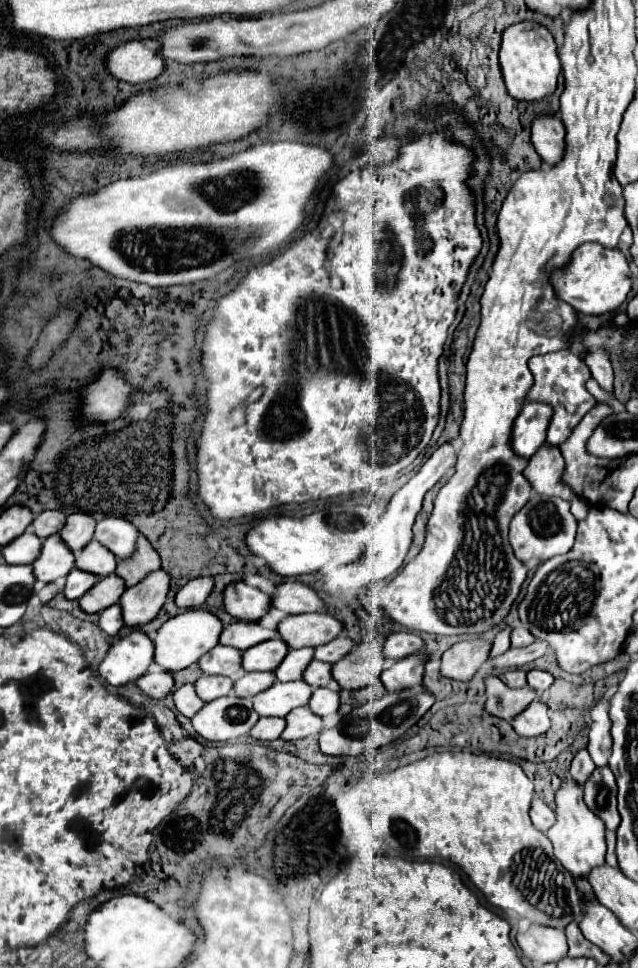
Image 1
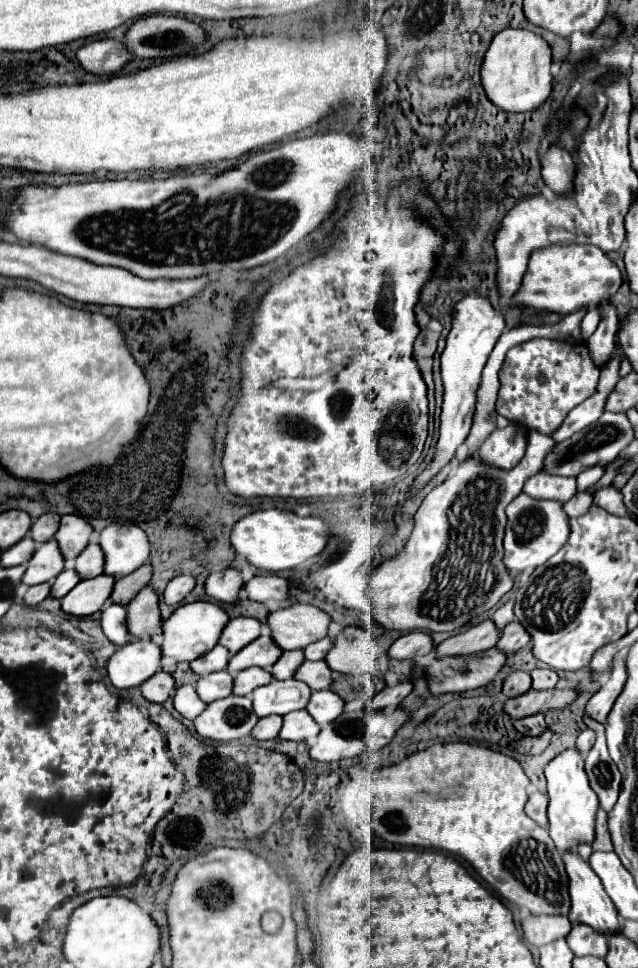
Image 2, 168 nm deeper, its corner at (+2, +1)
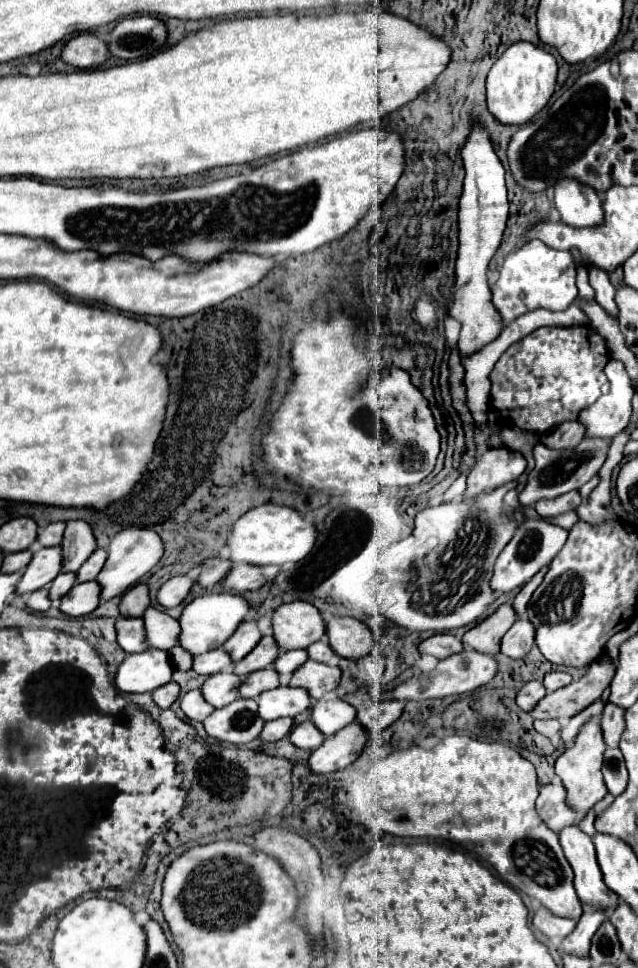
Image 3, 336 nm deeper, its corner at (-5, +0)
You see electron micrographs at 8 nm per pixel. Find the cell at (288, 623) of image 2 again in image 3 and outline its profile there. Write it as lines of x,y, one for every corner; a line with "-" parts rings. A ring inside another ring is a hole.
307,601
281,605
273,615
273,637
281,651
307,649
325,637
325,621
317,607

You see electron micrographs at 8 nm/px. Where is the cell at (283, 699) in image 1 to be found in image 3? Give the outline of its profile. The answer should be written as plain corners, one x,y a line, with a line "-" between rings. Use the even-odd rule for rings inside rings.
275,687
257,697
259,717
273,721
281,717
295,717
311,707
311,697
303,687

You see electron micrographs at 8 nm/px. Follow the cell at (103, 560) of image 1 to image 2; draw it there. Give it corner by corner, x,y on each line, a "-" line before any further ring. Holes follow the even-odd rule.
92,542
76,558
76,572
84,580
84,578
100,576
102,570
104,570
104,554
100,552
100,546

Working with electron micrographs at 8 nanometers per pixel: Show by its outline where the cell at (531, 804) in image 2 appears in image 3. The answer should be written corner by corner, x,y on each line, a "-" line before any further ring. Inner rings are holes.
551,783
539,789
537,797
537,813
545,821
545,825
559,833
563,827
577,823
577,813
565,805
565,789
561,783

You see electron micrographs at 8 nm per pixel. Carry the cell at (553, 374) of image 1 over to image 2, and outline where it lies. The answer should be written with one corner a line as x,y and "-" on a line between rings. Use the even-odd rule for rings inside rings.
532,338
506,354
500,368
500,392
496,412
512,422
522,422
540,434
552,434
564,416
596,392
600,368
592,362
584,342
558,342

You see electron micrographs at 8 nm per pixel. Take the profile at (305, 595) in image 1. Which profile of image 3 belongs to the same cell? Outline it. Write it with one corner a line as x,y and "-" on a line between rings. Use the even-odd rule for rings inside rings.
233,565
233,569
229,571
229,575
225,577
223,583
219,583
217,587
209,589
209,591
223,591
223,587
231,587
237,593
247,593
247,591
257,591
267,583
267,579
261,573
261,567
257,565

